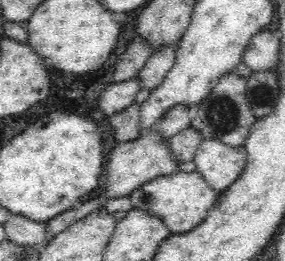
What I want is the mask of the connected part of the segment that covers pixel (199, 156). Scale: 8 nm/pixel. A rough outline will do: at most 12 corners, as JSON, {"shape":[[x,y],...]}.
{"shape":[[203,139],[197,171],[216,192],[241,175],[244,145]]}

